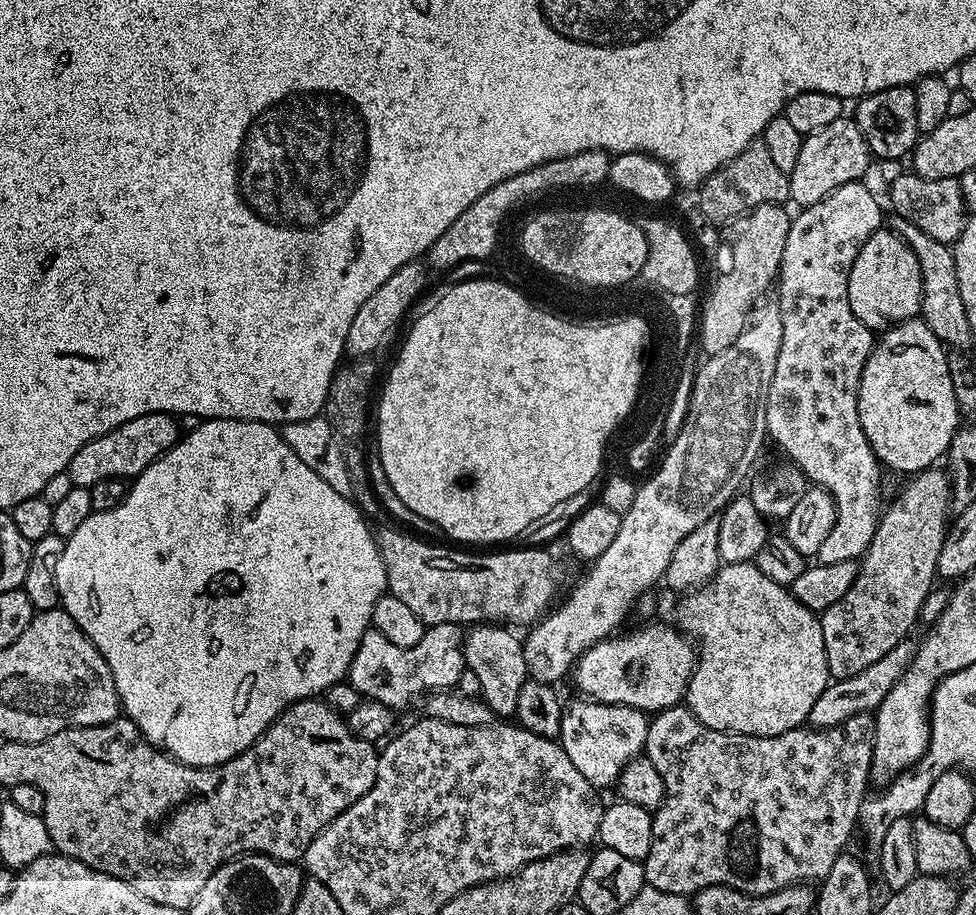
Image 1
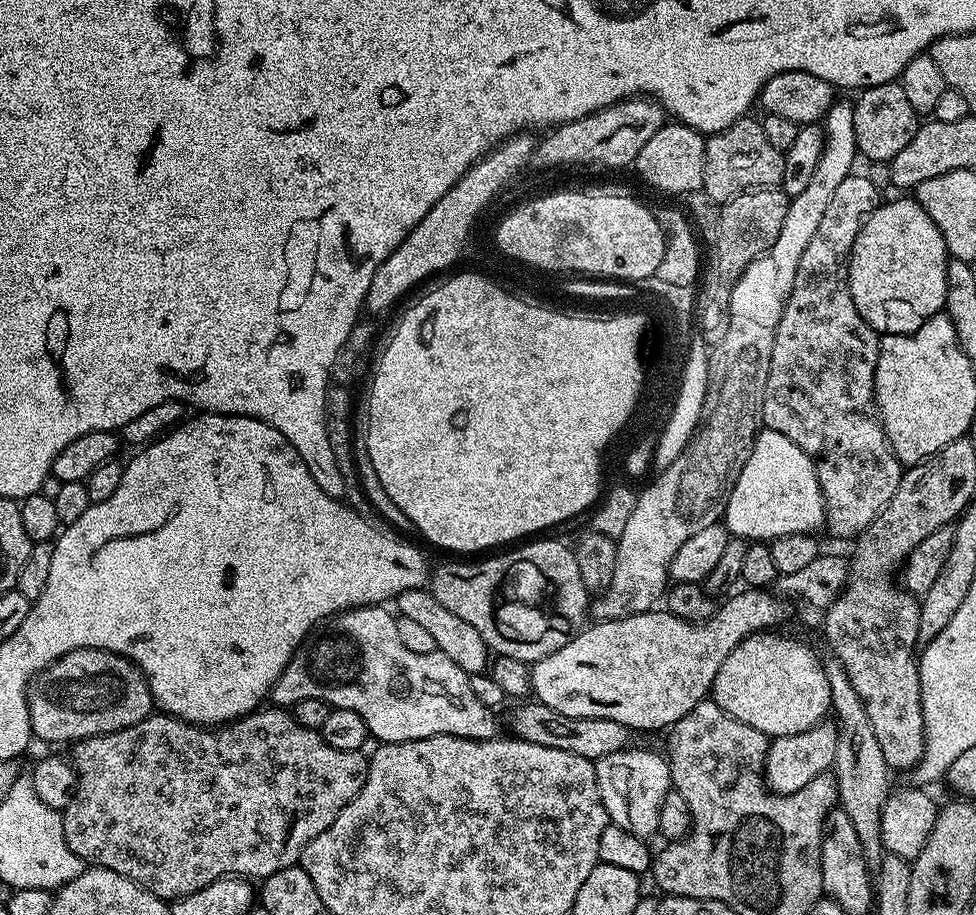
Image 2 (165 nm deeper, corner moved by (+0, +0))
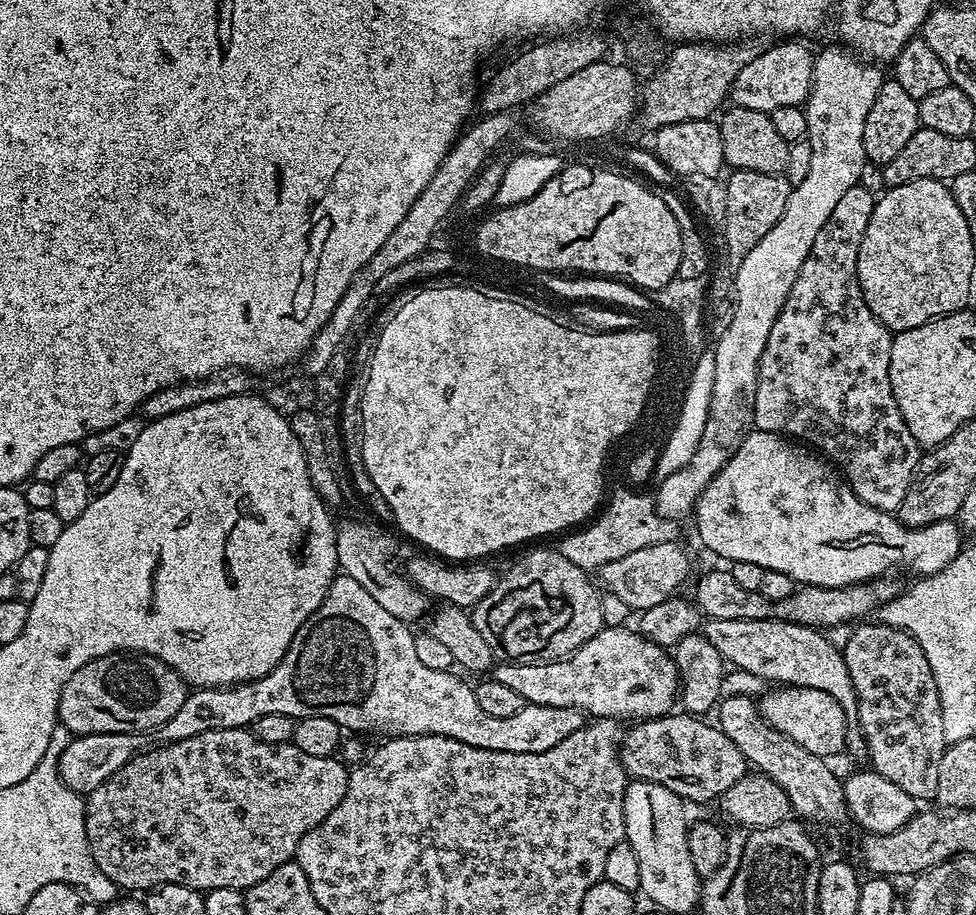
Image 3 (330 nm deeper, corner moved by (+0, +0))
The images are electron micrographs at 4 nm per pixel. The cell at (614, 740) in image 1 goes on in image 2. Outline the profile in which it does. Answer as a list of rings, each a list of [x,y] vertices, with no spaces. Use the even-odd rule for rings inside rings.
[[[629,746],[595,761],[598,794],[611,823],[630,830],[635,836],[655,837],[660,830],[660,807],[672,788],[672,775],[663,755],[648,748]]]

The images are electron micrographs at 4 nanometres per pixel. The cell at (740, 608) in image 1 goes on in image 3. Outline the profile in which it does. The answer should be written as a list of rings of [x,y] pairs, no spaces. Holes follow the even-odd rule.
[[[780,686],[772,691],[776,692],[759,697],[758,707],[765,722],[774,726],[774,730],[786,734],[786,738],[798,742],[802,750],[810,750],[815,756],[833,758],[845,751],[850,718],[830,694],[807,686]]]

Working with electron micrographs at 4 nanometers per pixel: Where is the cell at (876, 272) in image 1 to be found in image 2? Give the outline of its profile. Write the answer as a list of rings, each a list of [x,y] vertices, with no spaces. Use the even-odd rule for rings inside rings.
[[[908,194],[901,196],[904,196],[901,200],[888,200],[885,204],[883,201],[872,211],[862,230],[858,230],[852,255],[848,257],[848,285],[858,314],[862,314],[876,333],[889,336],[904,336],[918,330],[918,326],[925,324],[932,316],[941,315],[948,289],[950,257],[938,226],[934,226],[930,214],[922,210],[915,198]]]

